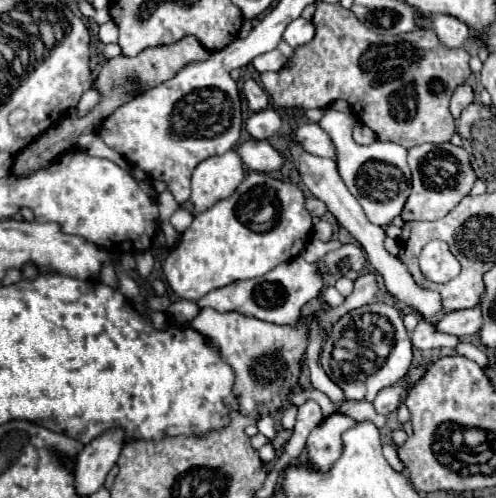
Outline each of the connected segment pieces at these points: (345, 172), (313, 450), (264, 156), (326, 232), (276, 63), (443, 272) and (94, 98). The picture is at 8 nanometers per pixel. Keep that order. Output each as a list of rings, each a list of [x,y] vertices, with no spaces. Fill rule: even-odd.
[[[329,109],[317,123],[337,145],[339,175],[345,181],[347,189],[355,195],[355,199],[363,207],[367,219],[381,227],[389,225],[401,213],[411,193],[411,171],[407,163],[407,149],[397,143],[385,143],[385,141],[375,141],[369,147],[357,145],[351,137],[351,129],[355,127],[355,117],[351,113]]]
[[[333,413],[317,429],[313,429],[309,433],[307,451],[309,451],[309,461],[315,469],[327,471],[339,459],[339,455],[343,451],[341,435],[343,435],[343,431],[347,431],[353,425],[355,425],[355,421],[351,417]]]
[[[247,139],[233,147],[233,151],[241,157],[241,161],[251,169],[259,173],[271,173],[283,167],[283,155],[269,143],[269,141],[257,141]]]
[[[319,219],[315,221],[315,227],[313,227],[313,237],[321,239],[321,241],[329,241],[333,235],[333,225],[325,219]]]
[[[281,41],[273,51],[269,53],[263,53],[263,55],[257,55],[253,59],[253,67],[259,71],[259,73],[265,73],[265,71],[279,71],[287,61],[289,57],[293,55],[293,49]]]
[[[431,241],[423,247],[419,255],[419,267],[423,277],[433,283],[447,283],[461,271],[459,261],[451,255],[447,243],[443,241]]]
[[[89,89],[89,91],[85,91],[83,93],[83,97],[81,97],[81,101],[79,101],[79,105],[77,105],[77,111],[79,111],[79,115],[85,115],[85,113],[89,113],[97,103],[99,103],[99,93],[95,91],[95,89]]]

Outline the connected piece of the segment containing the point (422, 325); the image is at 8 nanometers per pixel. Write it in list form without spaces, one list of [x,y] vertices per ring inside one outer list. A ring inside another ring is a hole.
[[[421,319],[415,331],[411,333],[411,341],[415,349],[427,351],[427,349],[455,349],[458,337],[439,333],[435,326]]]

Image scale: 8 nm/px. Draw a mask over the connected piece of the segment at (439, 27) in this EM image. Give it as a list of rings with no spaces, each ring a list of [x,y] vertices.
[[[435,15],[433,31],[437,33],[439,41],[449,49],[461,49],[469,41],[469,27],[451,15]]]

